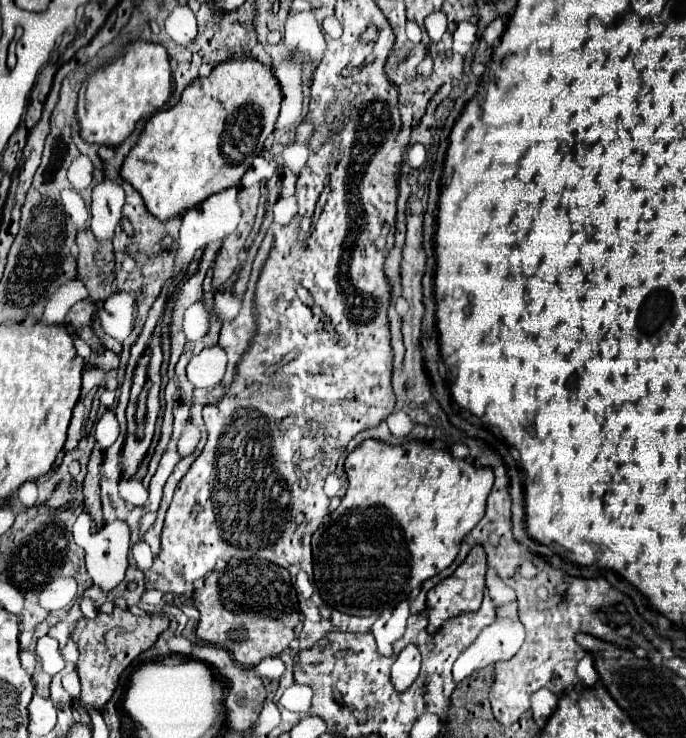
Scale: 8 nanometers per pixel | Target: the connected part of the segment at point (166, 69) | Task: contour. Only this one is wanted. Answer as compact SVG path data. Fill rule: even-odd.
M142 40L128 44L114 62L110 62L106 68L96 70L88 78L88 86L80 94L78 122L82 138L92 144L114 148L120 146L134 132L138 120L144 114L152 114L168 102L170 90L172 70L166 50L160 44Z

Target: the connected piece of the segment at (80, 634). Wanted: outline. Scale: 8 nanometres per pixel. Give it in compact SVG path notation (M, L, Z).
M114 608L112 616L98 614L96 618L82 618L78 620L72 640L78 646L80 658L76 664L76 672L80 676L82 684L82 696L80 704L88 712L88 708L94 708L98 712L104 712L104 704L114 696L118 688L120 674L148 648L152 648L158 640L158 636L168 628L166 616L134 616L130 610Z

